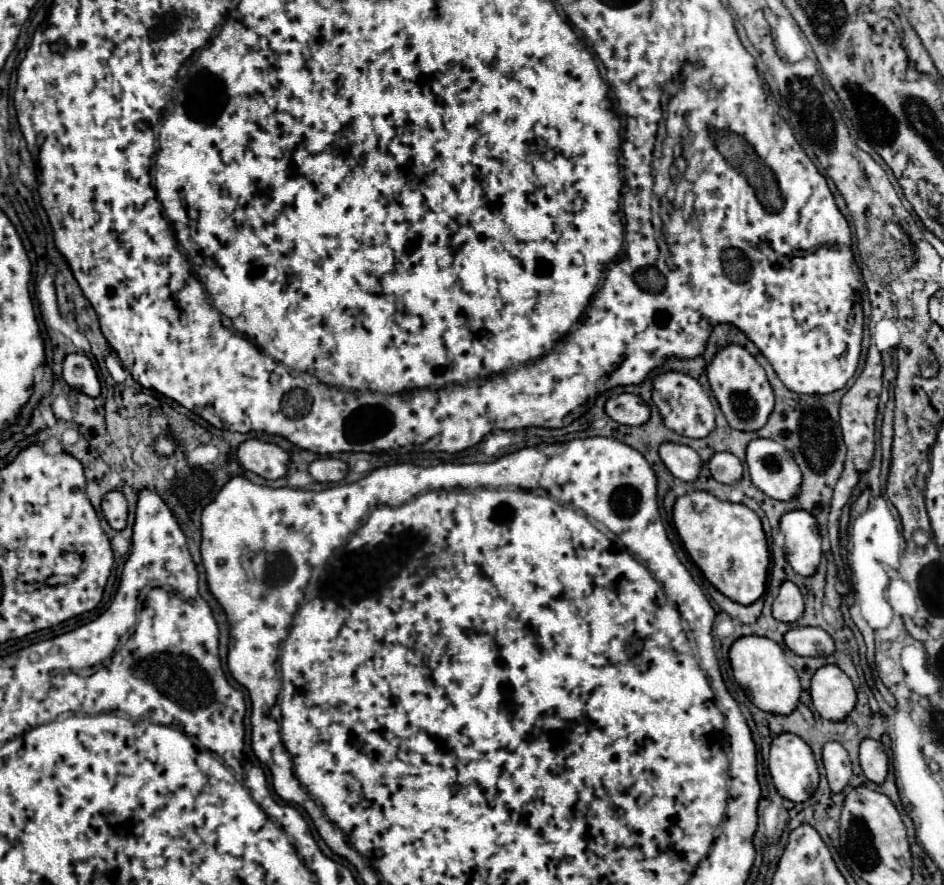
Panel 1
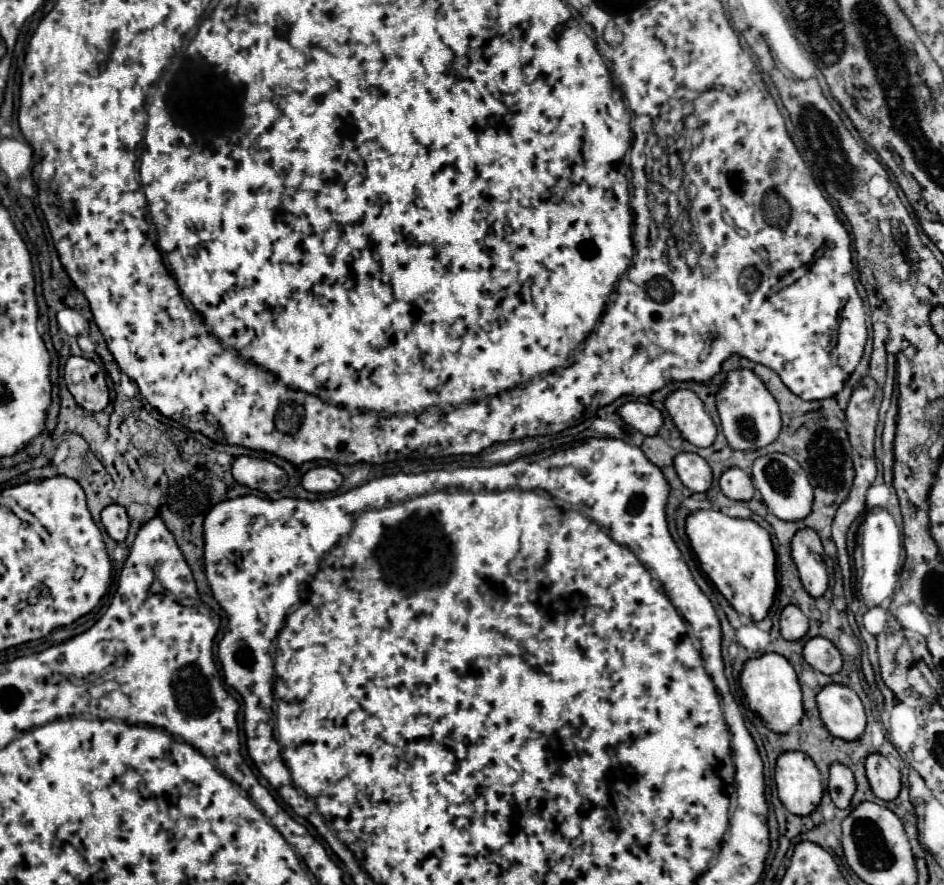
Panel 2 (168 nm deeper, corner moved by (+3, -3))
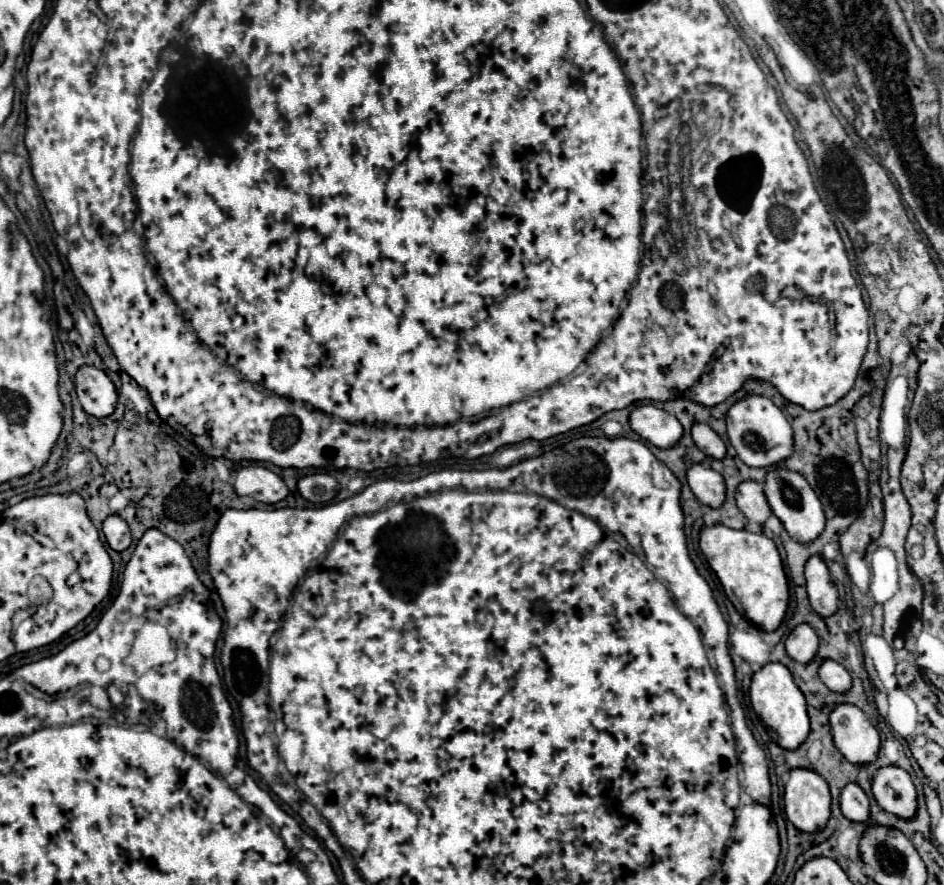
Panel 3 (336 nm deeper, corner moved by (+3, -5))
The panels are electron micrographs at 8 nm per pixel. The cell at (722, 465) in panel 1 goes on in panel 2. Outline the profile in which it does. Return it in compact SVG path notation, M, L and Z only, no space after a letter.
M731 467L723 473L723 477L719 479L719 485L721 485L721 491L729 499L735 499L735 501L751 501L755 495L755 487L753 487L751 477L735 467Z

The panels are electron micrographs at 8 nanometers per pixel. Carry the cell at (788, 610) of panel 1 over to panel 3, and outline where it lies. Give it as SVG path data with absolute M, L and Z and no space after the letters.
M799 623L785 641L785 649L789 653L791 659L795 659L797 663L809 663L819 647L819 637L813 631L811 625L807 623Z

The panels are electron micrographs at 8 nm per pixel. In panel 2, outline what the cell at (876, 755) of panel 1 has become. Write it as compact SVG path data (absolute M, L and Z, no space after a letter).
M869 755L867 759L867 779L873 793L883 801L897 799L901 791L901 771L893 767L883 755Z

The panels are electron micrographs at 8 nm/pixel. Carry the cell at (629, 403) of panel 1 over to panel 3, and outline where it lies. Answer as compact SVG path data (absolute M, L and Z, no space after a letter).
M655 405L635 407L629 415L629 425L641 439L663 449L675 445L683 435L681 423L671 413Z

